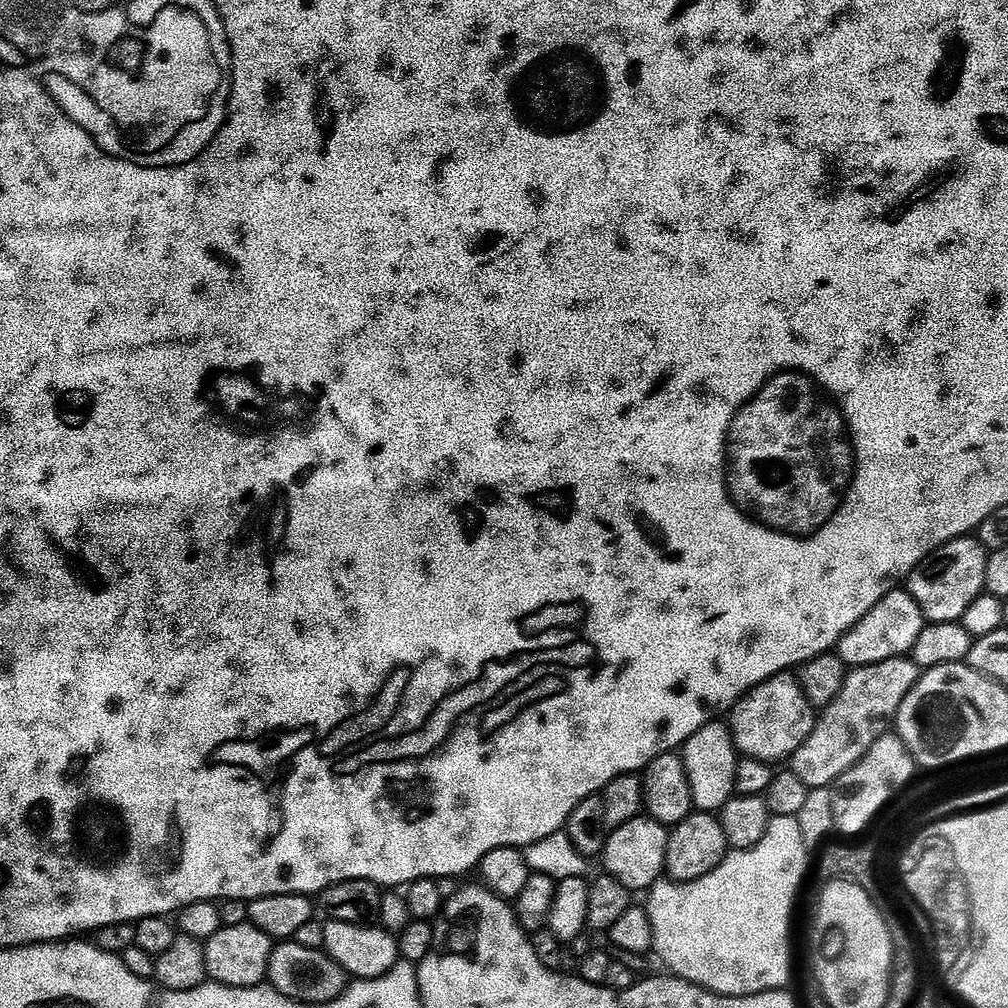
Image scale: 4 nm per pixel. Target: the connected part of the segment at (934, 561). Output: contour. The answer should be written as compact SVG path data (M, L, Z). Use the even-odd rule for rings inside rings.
M952 537L924 561L919 561L908 577L908 589L921 617L931 624L959 623L967 608L981 599L985 591L986 566L989 553L977 537Z

